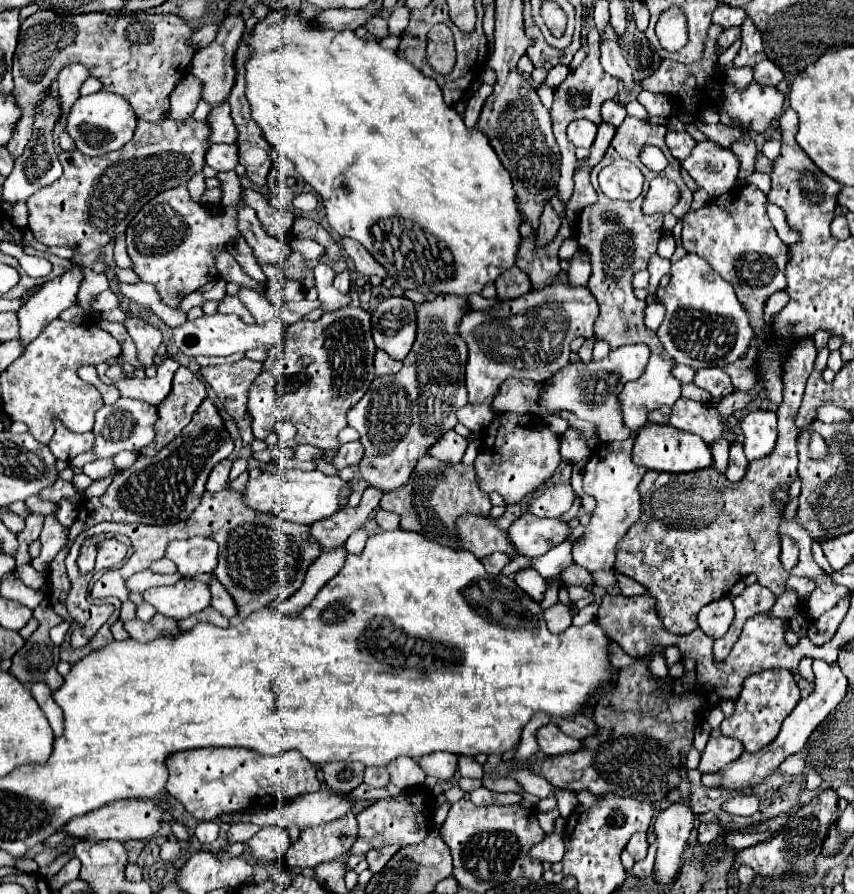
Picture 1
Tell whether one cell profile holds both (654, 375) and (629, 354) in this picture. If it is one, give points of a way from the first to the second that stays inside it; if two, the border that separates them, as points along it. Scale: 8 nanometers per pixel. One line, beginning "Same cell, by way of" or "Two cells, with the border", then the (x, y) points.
Two cells, with the border (634, 433), (624, 425), (619, 396), (627, 382), (635, 381), (644, 373), (651, 354)

